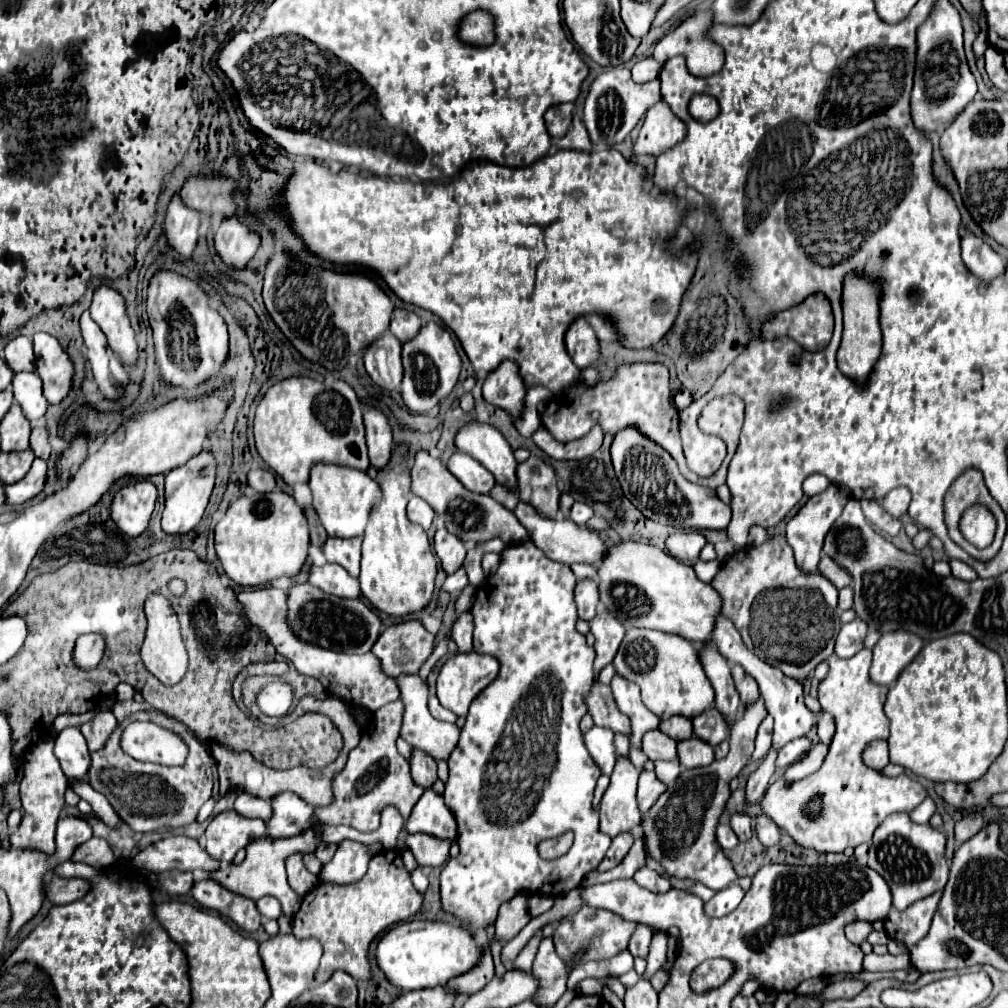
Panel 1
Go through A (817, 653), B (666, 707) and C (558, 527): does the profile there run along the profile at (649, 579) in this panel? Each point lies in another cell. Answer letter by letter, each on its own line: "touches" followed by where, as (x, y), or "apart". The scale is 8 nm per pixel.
A: touches (718, 595)
B: touches (665, 632)
C: touches (601, 555)

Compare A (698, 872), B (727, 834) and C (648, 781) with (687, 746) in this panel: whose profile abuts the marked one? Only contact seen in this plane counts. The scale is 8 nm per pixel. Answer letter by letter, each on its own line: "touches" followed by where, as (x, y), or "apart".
A: touches (697, 766)
B: apart
C: apart

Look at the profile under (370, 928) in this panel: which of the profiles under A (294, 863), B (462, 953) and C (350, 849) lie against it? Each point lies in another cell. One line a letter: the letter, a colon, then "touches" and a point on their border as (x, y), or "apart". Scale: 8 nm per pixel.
A: touches (311, 888)
B: touches (398, 923)
C: touches (350, 882)

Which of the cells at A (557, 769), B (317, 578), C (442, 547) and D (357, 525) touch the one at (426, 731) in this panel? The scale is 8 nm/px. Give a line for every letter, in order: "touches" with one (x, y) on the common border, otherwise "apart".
A: touches (455, 745)
B: apart
C: apart
D: apart

